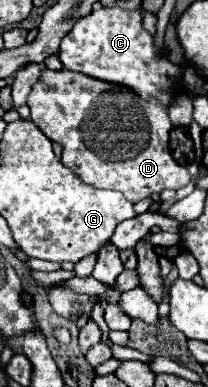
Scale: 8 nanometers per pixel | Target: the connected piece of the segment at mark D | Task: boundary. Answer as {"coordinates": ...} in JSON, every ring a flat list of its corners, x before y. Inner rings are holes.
{"coordinates":[[45,68,27,98,27,106,31,108,31,122,41,128,51,142,63,146,63,164,93,188,123,192,125,198,135,204,147,198,155,200,163,190,179,190,191,182,187,168,177,164,169,152,169,132,173,124,167,114,169,110,163,108,159,100,143,100,129,88,119,88,119,84,107,84,105,80,95,80,79,72,67,72,65,68,57,72]]}

